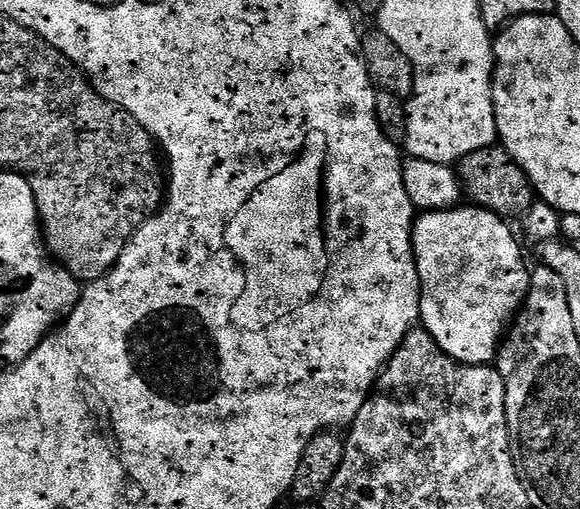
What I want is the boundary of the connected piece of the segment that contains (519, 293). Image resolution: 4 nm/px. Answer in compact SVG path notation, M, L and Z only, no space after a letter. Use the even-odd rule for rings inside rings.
M457 206L446 210L438 210L437 212L426 212L415 217L412 225L412 253L416 259L416 269L420 279L419 323L434 338L434 342L438 342L441 350L450 358L454 358L459 364L491 365L498 355L498 349L501 347L510 325L515 321L520 309L524 307L524 300L528 296L528 287L530 286L530 264L524 261L524 252L520 249L521 241L518 236L518 241L516 241L516 236L512 233L513 225L509 221L485 208L464 207Z

